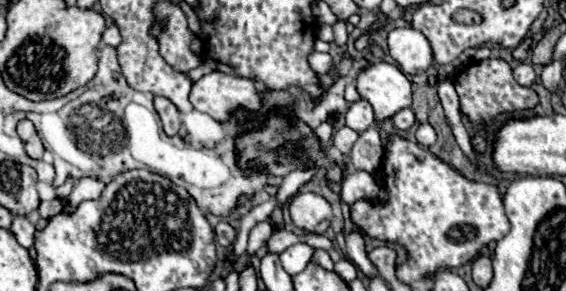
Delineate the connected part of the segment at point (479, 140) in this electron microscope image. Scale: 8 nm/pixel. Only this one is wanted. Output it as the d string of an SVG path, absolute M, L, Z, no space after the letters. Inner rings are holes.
M486 59L468 65L454 77L454 87L460 99L460 113L468 117L468 121L474 123L476 133L470 139L472 149L476 153L486 153L486 139L488 131L486 125L500 113L514 113L518 109L534 109L538 105L538 95L534 89L522 87L512 77L512 67L504 59Z

